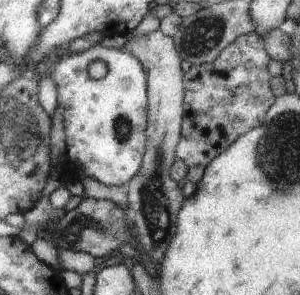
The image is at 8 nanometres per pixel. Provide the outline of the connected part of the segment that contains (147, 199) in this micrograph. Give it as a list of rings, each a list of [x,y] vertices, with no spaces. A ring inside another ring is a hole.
[[[154,30],[137,36],[130,32],[124,36],[124,52],[132,53],[146,72],[146,92],[148,97],[148,140],[140,170],[128,184],[128,206],[134,231],[142,244],[146,256],[161,262],[164,252],[177,231],[177,218],[185,200],[178,183],[171,177],[171,168],[176,160],[175,150],[181,137],[183,121],[184,81],[180,58],[176,54],[173,37],[166,36],[162,30]],[[164,246],[164,248],[146,248]]]

